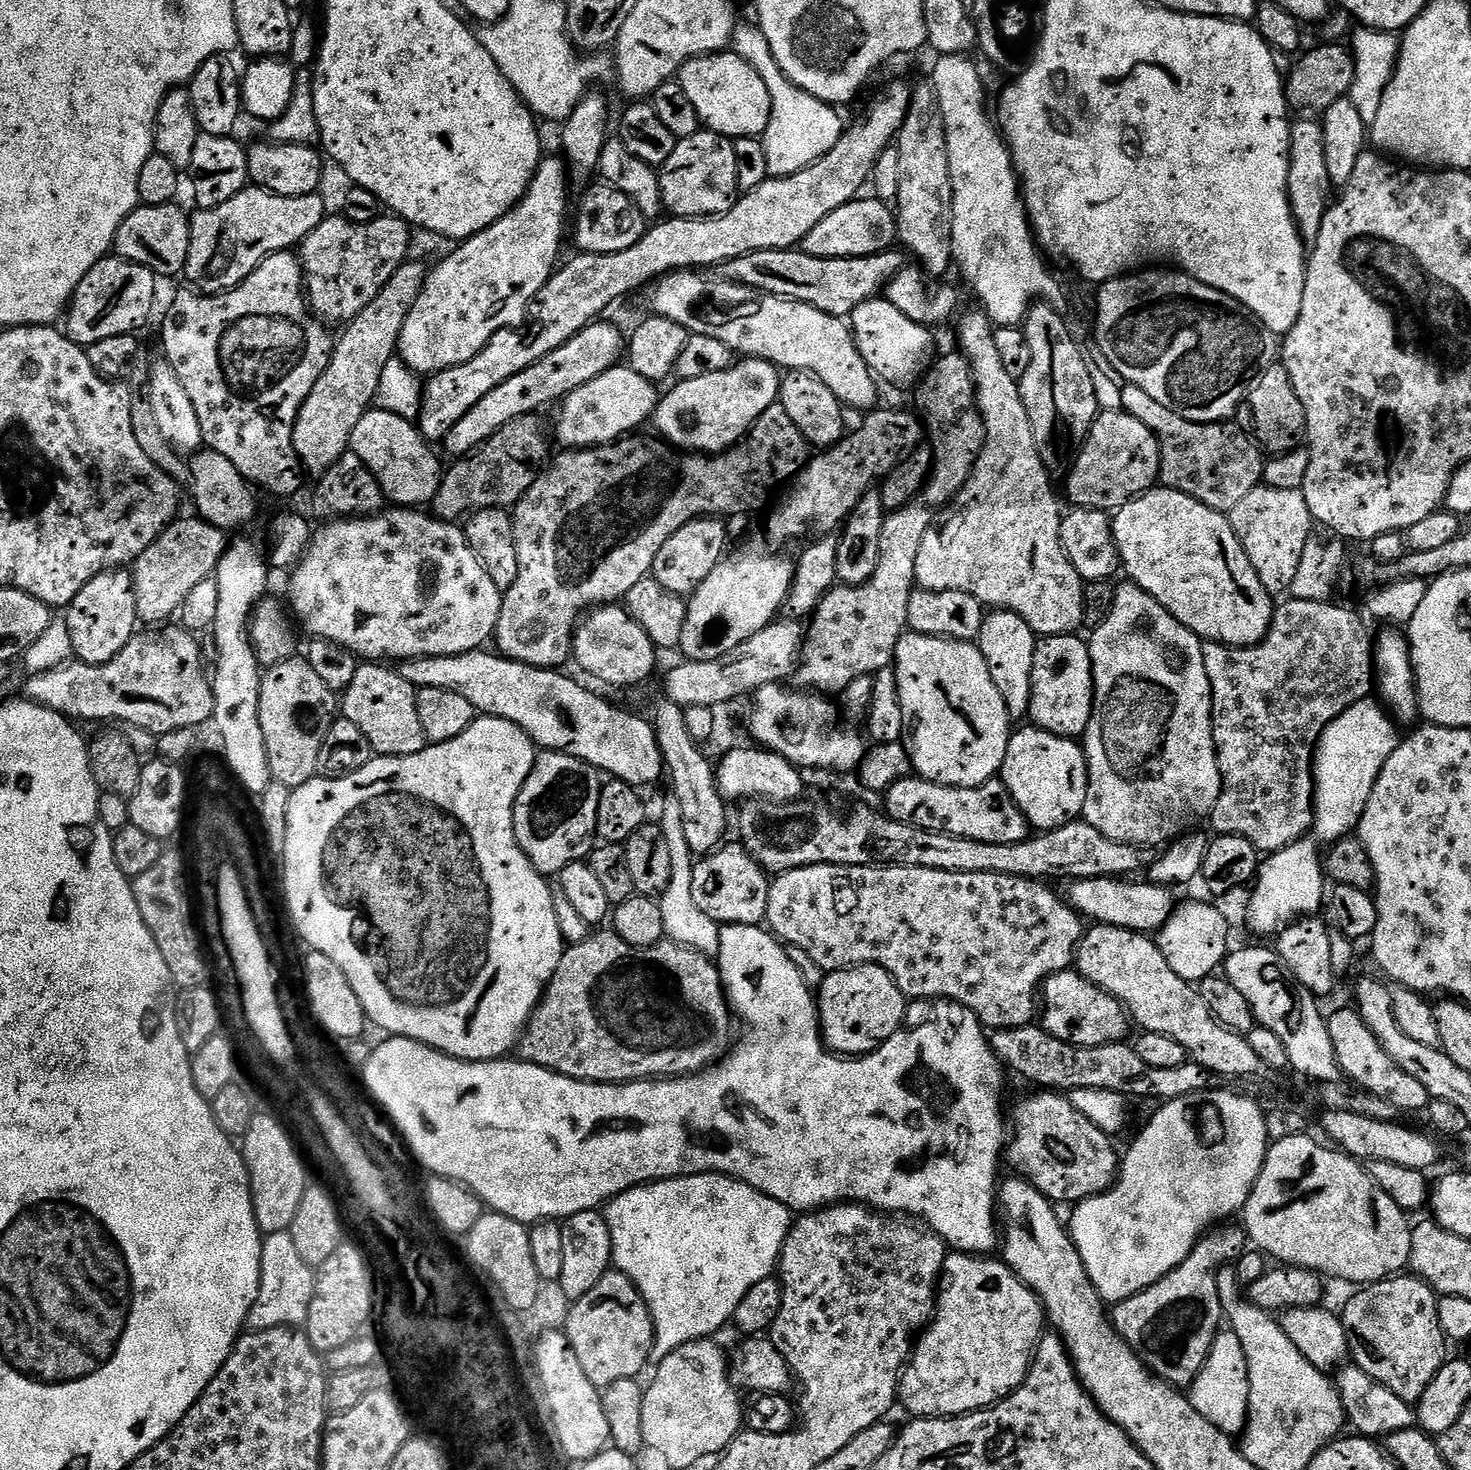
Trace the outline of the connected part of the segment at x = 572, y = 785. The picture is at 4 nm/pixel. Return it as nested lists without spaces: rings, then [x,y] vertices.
[[[544,750],[537,755],[534,766],[514,802],[512,817],[514,818],[514,834],[518,846],[541,876],[556,878],[559,877],[562,870],[566,870],[566,866],[587,861],[588,853],[594,847],[598,798],[600,797],[601,787],[601,773],[586,762],[561,752]]]

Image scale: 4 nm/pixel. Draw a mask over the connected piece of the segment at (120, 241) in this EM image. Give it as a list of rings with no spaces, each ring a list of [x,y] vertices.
[[[179,203],[150,206],[140,204],[118,226],[115,255],[121,260],[129,260],[135,264],[146,266],[157,277],[180,276],[186,266],[186,258],[190,254],[190,226],[192,221],[189,213],[179,208]]]

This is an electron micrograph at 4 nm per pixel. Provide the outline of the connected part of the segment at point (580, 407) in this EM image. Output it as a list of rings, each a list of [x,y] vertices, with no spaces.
[[[617,366],[598,374],[586,386],[578,386],[568,396],[565,396],[560,408],[560,421],[554,428],[554,436],[564,443],[568,450],[578,448],[597,448],[610,444],[613,440],[627,437],[635,433],[639,424],[653,419],[658,403],[657,385],[651,380],[642,378],[630,367]]]

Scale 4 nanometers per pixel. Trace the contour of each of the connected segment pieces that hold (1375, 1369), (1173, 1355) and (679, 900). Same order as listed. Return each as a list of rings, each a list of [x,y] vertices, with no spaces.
[[[1411,1274],[1389,1276],[1353,1292],[1342,1311],[1351,1363],[1394,1390],[1398,1398],[1420,1400],[1434,1374],[1446,1363],[1446,1341],[1438,1322],[1438,1293]]]
[[[1228,1226],[1217,1227],[1201,1236],[1188,1257],[1177,1268],[1170,1270],[1170,1274],[1154,1282],[1154,1286],[1126,1298],[1121,1304],[1115,1305],[1110,1312],[1112,1326],[1117,1334],[1136,1351],[1136,1355],[1143,1359],[1151,1372],[1174,1388],[1184,1390],[1194,1382],[1194,1378],[1200,1373],[1210,1354],[1214,1338],[1221,1331],[1220,1320],[1222,1324],[1225,1319],[1220,1305],[1216,1276],[1221,1268],[1240,1259],[1246,1248],[1246,1233],[1240,1226],[1224,1227]]]
[[[668,802],[664,813],[658,817],[658,823],[662,834],[666,834],[666,847],[670,850],[670,886],[660,897],[660,909],[662,910],[662,926],[667,939],[673,944],[681,944],[687,948],[693,948],[709,958],[715,957],[720,950],[721,925],[715,924],[702,910],[698,910],[694,902],[694,894],[690,890],[690,878],[692,877],[692,865],[694,853],[690,846],[686,846],[686,834],[682,827],[682,810],[674,802]]]

